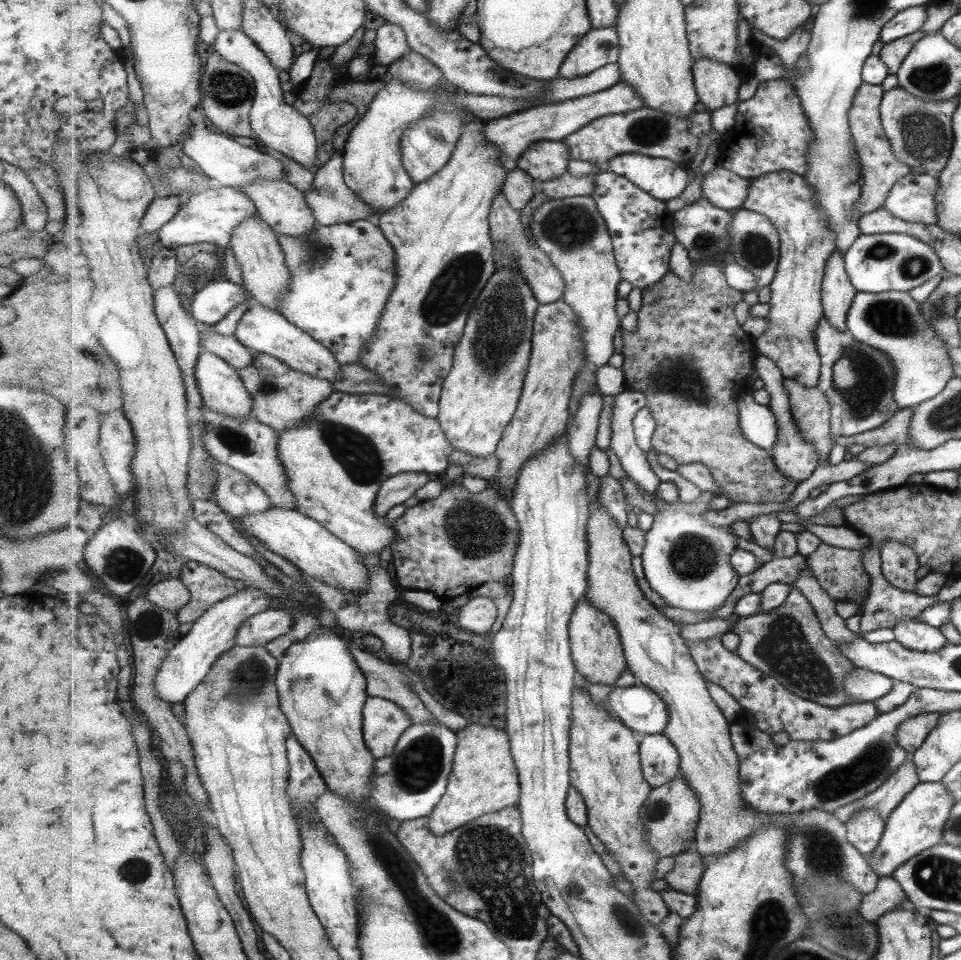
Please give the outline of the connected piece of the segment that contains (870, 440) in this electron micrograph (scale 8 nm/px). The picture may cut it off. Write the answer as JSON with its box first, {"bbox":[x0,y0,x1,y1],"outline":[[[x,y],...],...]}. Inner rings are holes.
{"bbox":[832,408,912,447],"outline":[[[912,408],[898,409],[893,417],[883,422],[877,429],[871,429],[863,434],[850,437],[832,436],[832,439],[844,447],[855,443],[864,444],[867,447],[891,443],[907,445],[910,444],[908,426],[912,414]]]}

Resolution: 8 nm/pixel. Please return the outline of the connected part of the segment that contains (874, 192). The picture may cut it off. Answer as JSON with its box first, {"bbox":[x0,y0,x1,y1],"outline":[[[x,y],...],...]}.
{"bbox":[850,81,911,217],"outline":[[[864,81],[863,86],[859,88],[859,94],[855,96],[855,106],[851,108],[850,112],[851,133],[855,140],[856,150],[862,158],[865,176],[862,183],[863,196],[860,198],[857,208],[855,208],[857,217],[863,217],[875,210],[882,209],[894,182],[911,172],[906,163],[899,162],[894,157],[893,150],[890,150],[890,140],[887,140],[886,134],[882,130],[879,108],[883,94],[881,86],[867,84]]]}

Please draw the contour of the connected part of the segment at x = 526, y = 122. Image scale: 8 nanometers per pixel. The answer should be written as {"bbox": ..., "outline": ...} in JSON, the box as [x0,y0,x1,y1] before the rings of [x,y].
{"bbox":[485,83,646,171],"outline":[[[625,83],[617,84],[611,89],[603,90],[598,94],[588,95],[569,101],[539,105],[537,107],[520,111],[511,116],[495,118],[485,124],[485,142],[502,150],[502,161],[506,169],[512,171],[518,167],[518,160],[522,154],[539,141],[563,141],[571,134],[578,133],[583,127],[604,116],[613,114],[626,114],[646,108],[645,100]]]}

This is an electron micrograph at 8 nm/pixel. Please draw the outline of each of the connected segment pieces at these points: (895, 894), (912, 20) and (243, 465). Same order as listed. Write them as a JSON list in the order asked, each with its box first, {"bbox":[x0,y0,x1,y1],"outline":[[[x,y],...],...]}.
[{"bbox":[859,875,905,922],"outline":[[[891,875],[879,877],[875,890],[863,897],[859,914],[862,914],[867,922],[874,922],[883,913],[897,908],[902,903],[901,900],[905,898],[901,887]]]},{"bbox":[879,5,926,43],"outline":[[[924,5],[903,9],[895,13],[895,16],[882,26],[879,41],[888,43],[917,32],[922,28],[926,18],[926,6]]]},{"bbox":[204,404,298,510],"outline":[[[204,404],[204,443],[215,460],[235,467],[249,478],[257,482],[268,495],[273,506],[285,510],[298,510],[298,502],[295,493],[289,488],[288,470],[283,464],[280,450],[280,432],[266,423],[259,422],[253,415],[232,418],[225,414],[219,414],[217,410],[211,410]]]}]

